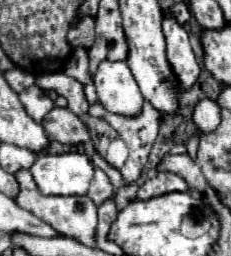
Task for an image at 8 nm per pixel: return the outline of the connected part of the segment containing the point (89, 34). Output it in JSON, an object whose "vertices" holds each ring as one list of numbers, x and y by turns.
{"vertices":[[92,17,77,19,77,23,67,33,67,41,71,45,91,45,93,39,95,39,95,19]]}

